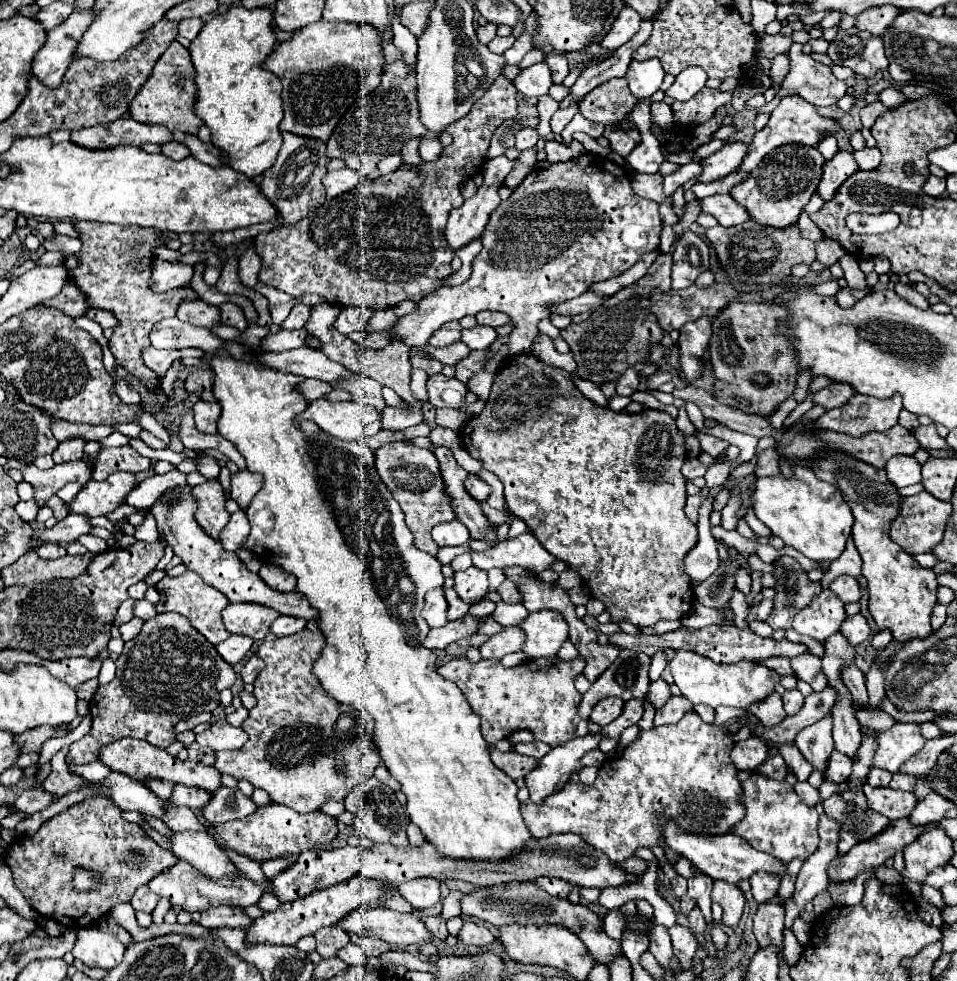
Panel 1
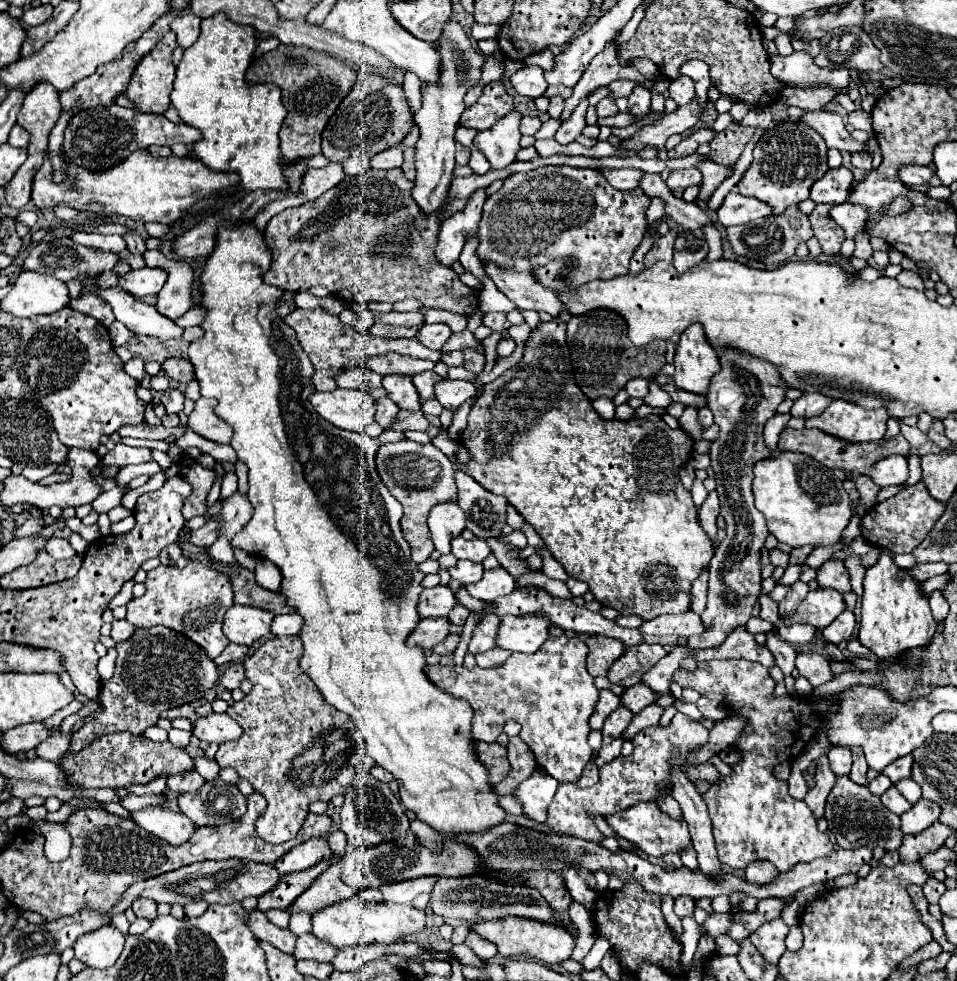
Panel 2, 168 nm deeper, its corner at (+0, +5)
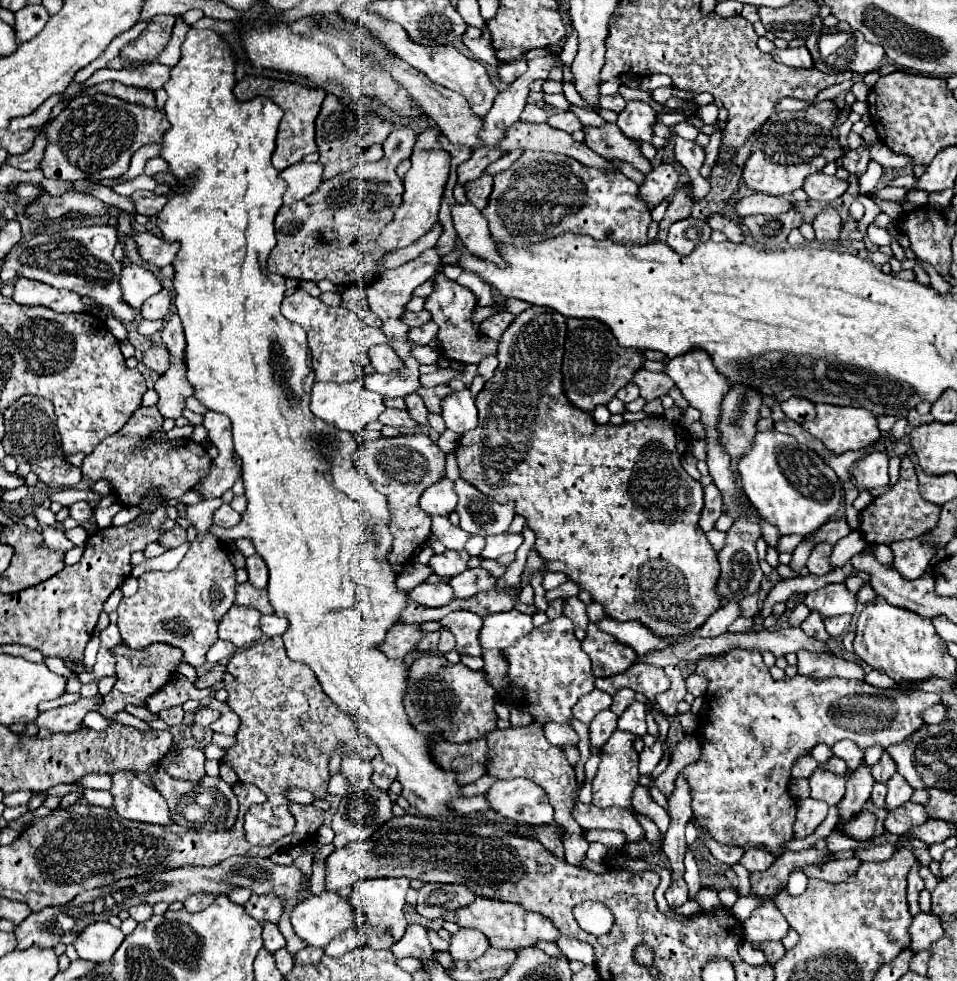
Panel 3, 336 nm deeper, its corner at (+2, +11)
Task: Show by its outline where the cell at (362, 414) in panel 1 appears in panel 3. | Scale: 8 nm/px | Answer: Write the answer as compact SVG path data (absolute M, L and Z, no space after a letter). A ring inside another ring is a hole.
M352 380L352 382L344 382L344 384L314 384L312 386L312 404L310 410L322 418L328 420L328 424L336 424L336 428L340 430L348 430L354 434L360 434L368 422L376 420L382 412L384 412L384 402L382 396L368 390L364 386L364 382L360 380Z

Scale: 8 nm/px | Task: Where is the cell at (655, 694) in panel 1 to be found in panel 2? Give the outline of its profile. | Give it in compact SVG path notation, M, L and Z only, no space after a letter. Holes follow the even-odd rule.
M636 684L634 688L628 688L622 694L622 706L630 708L630 712L634 712L634 714L644 710L652 702L654 702L654 692L648 686L644 686L644 684Z

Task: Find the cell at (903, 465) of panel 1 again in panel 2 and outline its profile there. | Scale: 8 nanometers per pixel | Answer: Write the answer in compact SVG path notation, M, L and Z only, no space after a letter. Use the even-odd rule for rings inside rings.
M886 456L886 458L878 460L878 464L874 464L874 468L870 468L868 476L880 488L904 484L908 478L906 458L904 456Z

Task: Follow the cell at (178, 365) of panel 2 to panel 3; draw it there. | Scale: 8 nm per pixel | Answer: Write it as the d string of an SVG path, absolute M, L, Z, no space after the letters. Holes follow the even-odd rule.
M152 344L152 346L144 352L142 362L144 362L148 368L152 368L154 372L164 374L164 370L168 370L168 366L170 366L170 354L168 354L166 346Z

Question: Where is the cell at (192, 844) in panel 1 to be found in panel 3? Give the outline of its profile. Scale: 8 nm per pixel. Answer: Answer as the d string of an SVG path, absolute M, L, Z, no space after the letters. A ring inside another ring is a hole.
M116 772L110 792L114 794L114 808L122 818L158 826L174 824L164 796L156 788L140 782L136 774Z

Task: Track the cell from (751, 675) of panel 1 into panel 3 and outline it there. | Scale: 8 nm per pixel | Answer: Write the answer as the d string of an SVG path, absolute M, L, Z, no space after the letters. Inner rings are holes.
M730 650L722 656L702 656L696 662L696 674L708 678L708 690L704 696L706 712L698 720L698 728L702 732L698 734L702 756L698 762L684 768L692 786L694 818L708 828L712 838L720 844L738 846L742 850L762 848L772 856L780 856L786 842L794 840L796 802L788 798L788 784L790 768L798 756L808 754L820 742L836 744L844 738L850 738L858 748L862 748L862 752L872 746L882 746L886 750L888 746L904 742L922 728L922 712L940 702L940 696L932 692L882 690L862 680L811 678L800 674L794 678L774 680L756 650Z

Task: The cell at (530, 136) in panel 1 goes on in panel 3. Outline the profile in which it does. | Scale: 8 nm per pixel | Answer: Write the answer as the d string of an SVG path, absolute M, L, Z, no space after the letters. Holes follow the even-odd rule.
M526 104L524 112L522 112L522 116L520 116L520 120L522 120L522 122L532 122L532 124L546 122L546 118L548 118L546 110L542 110L542 108L540 108L540 106L536 106L536 104Z

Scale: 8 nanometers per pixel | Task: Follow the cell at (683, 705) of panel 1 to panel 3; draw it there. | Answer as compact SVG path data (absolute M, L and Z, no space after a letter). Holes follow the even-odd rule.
M632 702L624 714L618 718L618 730L644 736L646 734L646 706L642 702Z

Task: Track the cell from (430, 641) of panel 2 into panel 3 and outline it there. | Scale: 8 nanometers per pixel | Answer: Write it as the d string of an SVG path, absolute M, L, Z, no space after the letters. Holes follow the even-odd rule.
M396 624L392 626L392 630L388 630L388 638L384 640L384 654L388 654L388 658L406 658L416 646L418 642L424 638L424 632L420 628L420 624Z

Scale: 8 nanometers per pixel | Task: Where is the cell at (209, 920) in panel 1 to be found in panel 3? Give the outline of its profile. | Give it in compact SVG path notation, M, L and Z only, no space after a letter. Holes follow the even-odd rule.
M262 922L262 928L264 928L264 946L266 946L266 950L276 952L276 950L286 946L286 940L284 940L284 936L282 936L282 932L276 924Z

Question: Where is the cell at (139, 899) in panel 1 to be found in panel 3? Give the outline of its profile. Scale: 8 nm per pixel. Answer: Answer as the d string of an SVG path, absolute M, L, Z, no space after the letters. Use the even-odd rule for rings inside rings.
M138 904L138 906L132 906L128 912L136 922L144 922L152 916L152 904Z

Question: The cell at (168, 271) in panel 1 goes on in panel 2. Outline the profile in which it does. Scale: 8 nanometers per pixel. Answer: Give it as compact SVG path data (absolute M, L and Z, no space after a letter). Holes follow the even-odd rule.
M140 268L140 270L130 270L128 274L120 276L118 286L124 292L136 296L136 298L142 298L142 296L158 294L162 290L166 278L168 278L166 270L160 270L160 268Z

